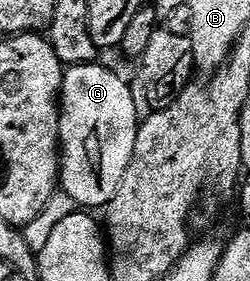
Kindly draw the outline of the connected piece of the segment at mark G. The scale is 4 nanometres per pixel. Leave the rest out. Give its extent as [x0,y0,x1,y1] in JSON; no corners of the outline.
[59,63,141,211]

